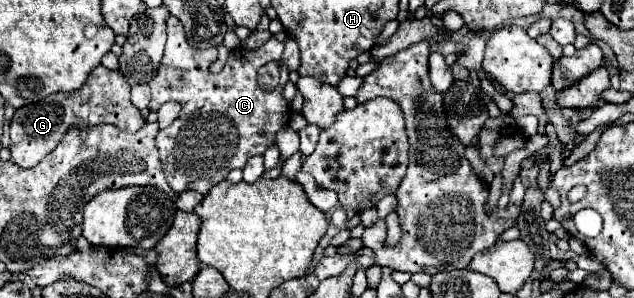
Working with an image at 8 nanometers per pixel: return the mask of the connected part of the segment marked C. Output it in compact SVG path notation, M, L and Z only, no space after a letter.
M174 16L168 18L168 42L166 42L164 58L160 62L158 74L148 82L152 88L152 100L148 107L150 110L157 111L168 100L176 100L182 104L180 116L168 128L160 130L156 136L156 146L160 150L162 168L164 168L166 180L174 192L180 194L186 190L194 190L194 192L206 194L214 184L222 182L230 170L244 168L248 158L262 156L270 146L274 146L276 132L280 128L284 128L290 120L290 106L282 98L282 88L288 82L288 68L280 66L280 84L276 86L276 90L272 90L268 94L258 88L256 72L260 66L264 66L268 62L280 62L282 50L284 50L284 44L276 38L270 38L264 46L260 46L256 50L234 48L230 52L222 72L212 74L208 70L208 66L216 60L216 48L208 48L208 50L194 48L186 38L186 32L184 32L184 26L180 24L180 20L176 20Z

